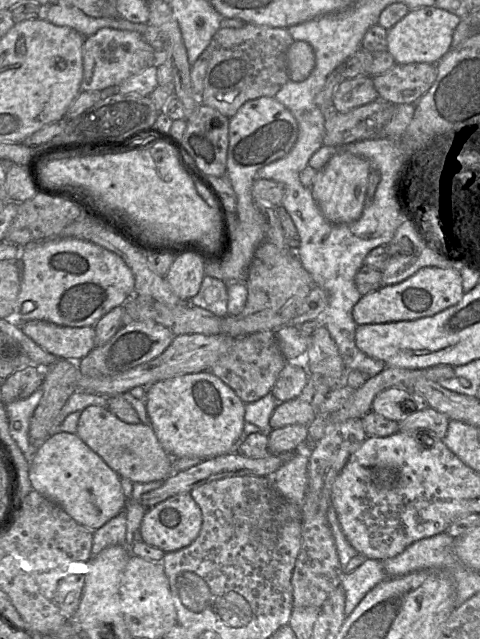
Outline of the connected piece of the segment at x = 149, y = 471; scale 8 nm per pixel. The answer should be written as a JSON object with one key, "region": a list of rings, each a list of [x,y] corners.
{"region":[[[89,406],[81,411],[75,433],[82,442],[95,452],[119,478],[132,483],[164,481],[171,473],[173,458],[163,449],[149,424],[126,424],[121,422],[107,407]]]}

